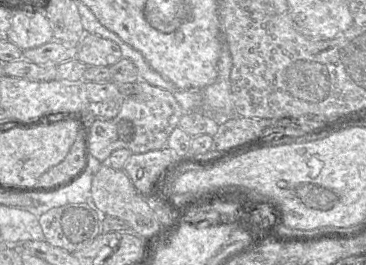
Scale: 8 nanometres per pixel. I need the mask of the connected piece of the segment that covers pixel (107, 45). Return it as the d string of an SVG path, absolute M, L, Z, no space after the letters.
M85 33L78 44L77 59L87 66L110 67L122 57L117 43L95 34Z

